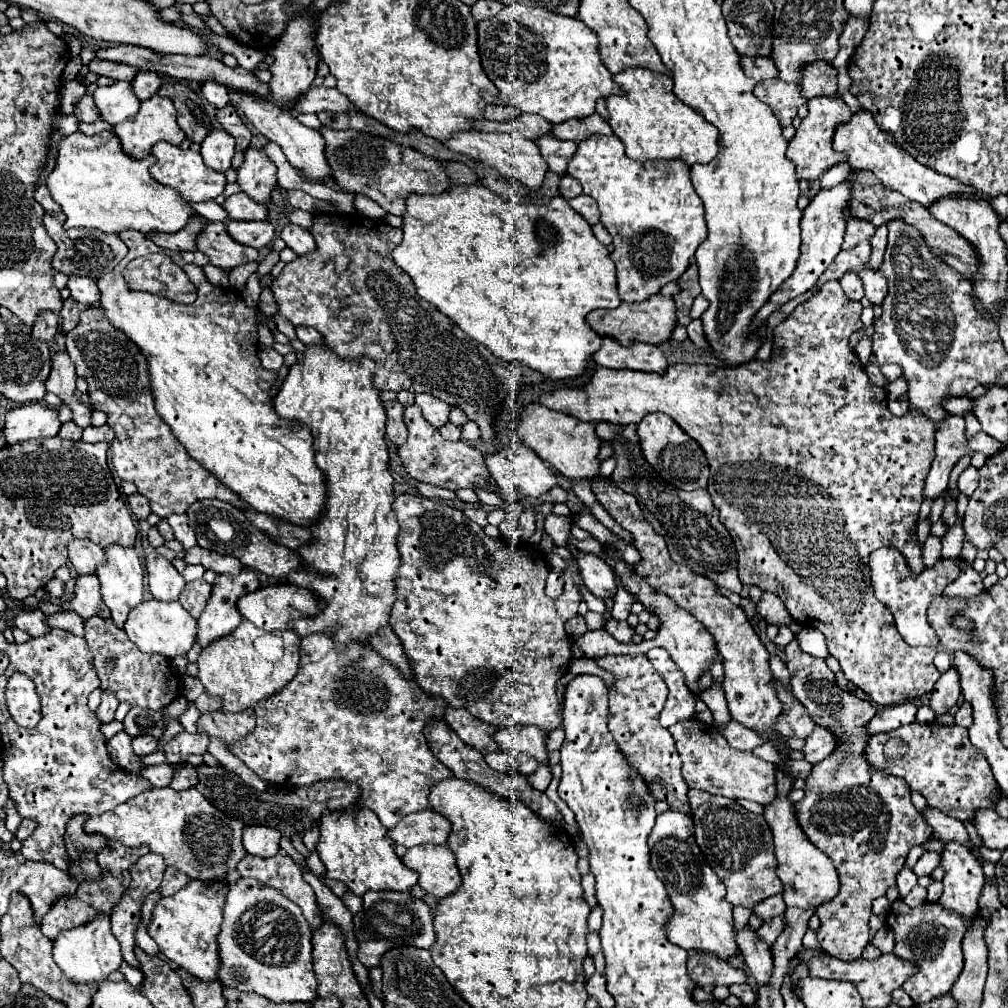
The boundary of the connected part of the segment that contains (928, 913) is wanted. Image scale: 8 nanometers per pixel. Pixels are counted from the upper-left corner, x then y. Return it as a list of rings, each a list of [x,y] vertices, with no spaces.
[[[896,899],[886,915],[886,925],[894,931],[894,955],[904,961],[912,961],[916,965],[916,975],[912,975],[902,989],[914,999],[916,1005],[922,1005],[934,997],[942,997],[950,993],[956,977],[962,969],[962,937],[966,927],[954,911],[942,909],[938,903],[924,903],[918,907],[908,907],[902,899]]]

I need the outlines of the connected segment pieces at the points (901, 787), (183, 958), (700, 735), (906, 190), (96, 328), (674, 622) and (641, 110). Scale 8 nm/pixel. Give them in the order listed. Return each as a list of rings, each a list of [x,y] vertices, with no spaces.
[[[794,637],[784,647],[784,655],[786,655],[786,665],[788,665],[788,671],[792,677],[790,683],[792,683],[794,697],[808,709],[808,715],[812,717],[812,721],[816,725],[824,725],[840,737],[838,751],[812,767],[812,775],[806,779],[806,787],[804,787],[806,795],[802,801],[796,803],[796,815],[798,815],[798,823],[800,823],[802,831],[806,833],[806,837],[832,859],[832,863],[838,871],[838,877],[840,877],[838,895],[832,901],[828,901],[816,909],[816,915],[820,919],[820,931],[818,931],[820,947],[828,955],[838,957],[842,961],[856,961],[856,959],[860,959],[864,947],[870,943],[868,911],[870,911],[872,901],[876,897],[882,897],[888,887],[896,885],[896,875],[902,871],[908,851],[914,845],[920,845],[926,839],[930,839],[932,827],[924,821],[924,817],[916,811],[914,803],[910,801],[910,789],[908,789],[906,781],[870,767],[862,757],[862,751],[868,743],[868,735],[864,733],[862,725],[874,717],[876,707],[872,707],[870,701],[862,701],[854,695],[846,693],[844,689],[840,689],[836,685],[834,673],[828,669],[826,661],[804,653],[798,645],[798,637]]]
[[[190,881],[174,895],[158,901],[152,913],[152,923],[148,927],[148,935],[158,943],[166,959],[174,961],[178,967],[186,969],[190,975],[202,981],[218,981],[220,957],[216,935],[220,933],[222,925],[226,893],[228,885],[224,881]]]
[[[682,721],[668,727],[676,739],[676,749],[682,759],[682,775],[688,787],[702,789],[712,795],[724,795],[730,799],[750,799],[760,805],[768,805],[776,797],[774,765],[754,757],[748,751],[732,749],[724,737],[710,725],[704,727],[702,721]]]
[[[860,109],[856,111],[850,121],[846,123],[840,123],[834,131],[834,149],[840,151],[840,153],[846,153],[848,155],[848,163],[852,169],[868,169],[872,171],[884,187],[892,189],[892,191],[898,191],[902,193],[904,197],[912,199],[912,201],[918,201],[920,205],[928,207],[932,201],[936,199],[942,199],[942,197],[952,197],[952,195],[976,195],[976,197],[982,197],[982,199],[988,199],[986,195],[978,193],[976,189],[952,179],[952,177],[946,177],[922,163],[918,163],[906,149],[902,149],[894,137],[890,133],[884,133],[874,117],[870,113],[866,113],[866,109]]]
[[[88,307],[80,315],[80,323],[66,333],[66,351],[76,365],[76,375],[88,381],[92,409],[104,411],[108,415],[106,425],[116,433],[110,449],[118,477],[134,483],[138,493],[150,499],[152,513],[158,517],[184,513],[190,503],[204,497],[222,499],[236,507],[248,507],[200,463],[192,461],[186,449],[176,441],[170,427],[154,409],[144,355],[124,333],[104,319],[102,309]]]
[[[608,547],[608,555],[610,555],[610,565],[612,565],[614,571],[622,577],[622,585],[624,585],[630,593],[634,593],[636,599],[638,599],[640,603],[644,603],[648,611],[650,611],[650,609],[656,609],[656,613],[660,615],[662,625],[660,625],[660,629],[658,629],[656,639],[648,641],[650,649],[652,649],[652,647],[664,647],[664,649],[670,653],[670,657],[674,659],[674,663],[680,667],[680,671],[684,673],[688,689],[692,689],[694,695],[700,695],[702,689],[698,687],[698,685],[700,685],[698,681],[700,681],[702,673],[712,667],[712,663],[714,663],[714,659],[716,659],[716,655],[718,655],[714,637],[706,631],[706,627],[704,627],[702,623],[698,623],[688,611],[680,609],[670,597],[666,597],[666,595],[660,593],[660,591],[654,591],[646,581],[638,579],[638,577],[632,573],[632,567],[630,567],[628,563],[624,563],[624,561],[620,559],[620,555],[614,553],[610,547]]]
[[[644,67],[624,69],[612,79],[622,87],[624,95],[606,97],[614,133],[624,141],[626,155],[636,161],[646,159],[684,159],[688,165],[708,163],[718,153],[718,131],[684,101],[672,93],[672,79],[668,75],[652,73]]]

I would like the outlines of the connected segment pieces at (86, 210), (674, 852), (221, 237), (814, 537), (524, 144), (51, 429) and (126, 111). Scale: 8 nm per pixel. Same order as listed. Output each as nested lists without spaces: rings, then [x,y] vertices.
[[[76,131],[60,139],[56,165],[46,179],[46,187],[66,215],[66,227],[92,227],[106,233],[120,233],[124,229],[136,229],[140,233],[180,231],[194,209],[174,189],[150,177],[148,169],[156,163],[156,157],[128,157],[118,141],[112,131],[92,137]]]
[[[666,811],[656,817],[656,825],[648,839],[652,869],[666,885],[668,897],[674,905],[674,913],[668,917],[666,933],[674,945],[682,949],[702,949],[718,957],[730,957],[736,953],[732,931],[732,905],[726,903],[726,887],[716,877],[694,841],[694,825],[690,815]]]
[[[220,221],[208,223],[208,227],[204,227],[204,231],[198,233],[196,247],[210,257],[212,265],[222,269],[234,269],[236,265],[258,259],[258,251],[254,247],[236,243],[226,233],[226,225]]]
[[[828,281],[822,285],[820,293],[808,299],[806,303],[800,303],[794,313],[790,313],[784,323],[780,323],[774,329],[774,345],[776,349],[786,349],[784,353],[772,353],[768,361],[748,361],[744,365],[738,365],[734,369],[724,369],[716,365],[670,365],[664,375],[656,373],[636,373],[628,369],[604,369],[600,365],[594,367],[594,373],[586,385],[580,387],[558,387],[548,393],[540,393],[538,401],[554,411],[578,417],[580,421],[610,421],[610,423],[640,423],[644,415],[662,411],[668,417],[672,417],[692,439],[700,443],[704,449],[708,463],[710,463],[710,483],[708,493],[712,495],[712,501],[716,509],[720,511],[720,521],[728,529],[728,533],[734,539],[736,553],[738,553],[738,575],[742,583],[756,585],[762,591],[776,593],[782,603],[786,605],[788,613],[800,623],[800,625],[812,625],[818,631],[824,633],[828,651],[840,661],[840,667],[848,681],[852,681],[856,687],[860,687],[864,693],[870,695],[870,699],[878,705],[898,705],[908,697],[922,697],[924,693],[930,693],[934,683],[940,679],[940,671],[934,667],[932,659],[936,655],[934,647],[910,647],[898,633],[894,625],[894,617],[886,605],[882,605],[874,595],[870,587],[870,573],[868,573],[868,555],[874,549],[880,549],[884,545],[890,545],[894,549],[900,549],[906,559],[918,557],[918,573],[924,569],[922,563],[922,547],[916,541],[914,523],[920,513],[922,503],[922,487],[924,479],[928,475],[928,469],[932,465],[934,457],[934,425],[918,415],[918,413],[906,413],[902,417],[894,417],[886,407],[886,391],[882,387],[876,387],[870,383],[864,365],[860,363],[858,355],[850,349],[848,337],[862,327],[860,321],[862,305],[858,301],[850,301],[838,281]]]
[[[460,131],[460,133],[452,133],[452,137],[448,141],[444,141],[444,145],[452,151],[470,155],[472,159],[484,163],[484,167],[494,167],[498,169],[502,175],[516,179],[524,185],[528,185],[530,189],[538,189],[542,185],[542,179],[548,171],[548,165],[544,161],[544,157],[540,155],[540,149],[536,147],[534,141],[518,135],[518,133],[482,133],[482,131]]]
[[[28,403],[6,413],[4,439],[8,445],[16,445],[28,439],[56,437],[58,429],[60,421],[56,409],[50,409],[42,403]]]
[[[116,81],[110,87],[98,87],[92,97],[98,107],[100,119],[110,123],[112,127],[136,115],[140,109],[140,99],[132,93],[130,83],[126,81]]]

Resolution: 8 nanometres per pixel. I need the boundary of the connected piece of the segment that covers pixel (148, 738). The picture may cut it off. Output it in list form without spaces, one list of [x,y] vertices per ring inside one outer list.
[[[140,735],[132,739],[132,747],[136,755],[150,755],[152,751],[156,751],[156,739],[152,735]]]

